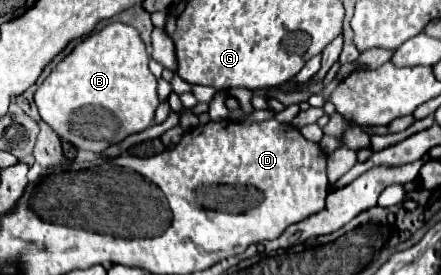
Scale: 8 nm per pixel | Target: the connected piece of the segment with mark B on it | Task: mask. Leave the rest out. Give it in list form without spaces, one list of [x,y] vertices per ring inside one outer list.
[[[112,22],[104,26],[100,32],[94,32],[86,40],[82,40],[36,90],[34,102],[40,118],[64,142],[70,142],[78,150],[88,150],[94,154],[104,152],[110,144],[116,144],[126,136],[142,132],[154,124],[154,110],[160,100],[156,94],[156,78],[148,70],[148,62],[150,58],[146,46],[136,28],[122,22]]]

